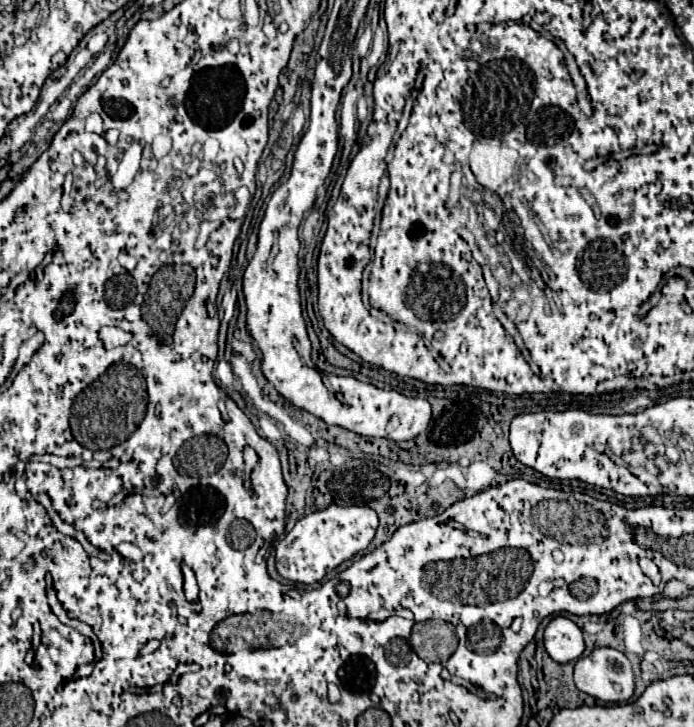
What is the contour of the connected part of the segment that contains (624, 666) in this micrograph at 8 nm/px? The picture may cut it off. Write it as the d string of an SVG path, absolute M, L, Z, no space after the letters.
M597 647L587 657L577 659L575 685L579 691L583 691L595 699L619 703L619 701L631 699L633 689L635 689L635 675L633 675L631 663L625 657L625 653L621 653L619 649L613 649L613 647Z

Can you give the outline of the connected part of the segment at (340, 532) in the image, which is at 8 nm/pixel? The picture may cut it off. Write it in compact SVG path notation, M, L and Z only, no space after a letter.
M329 505L323 511L315 511L311 515L301 517L295 527L285 535L285 539L277 545L275 549L275 559L277 559L277 571L279 575L283 575L285 579L293 581L293 583L305 583L305 585L313 585L319 583L331 569L335 569L337 565L341 565L343 561L351 559L353 555L357 555L359 551L367 549L367 545L371 543L371 539L375 537L375 531L379 527L379 517L377 513L367 507L367 505Z

